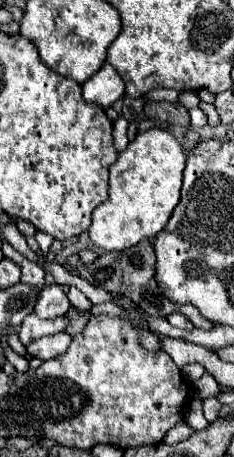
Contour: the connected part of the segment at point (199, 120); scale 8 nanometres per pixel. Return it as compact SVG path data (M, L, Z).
M192 108L190 110L190 118L192 118L192 124L190 124L192 130L200 130L202 126L208 124L208 116L200 108Z

